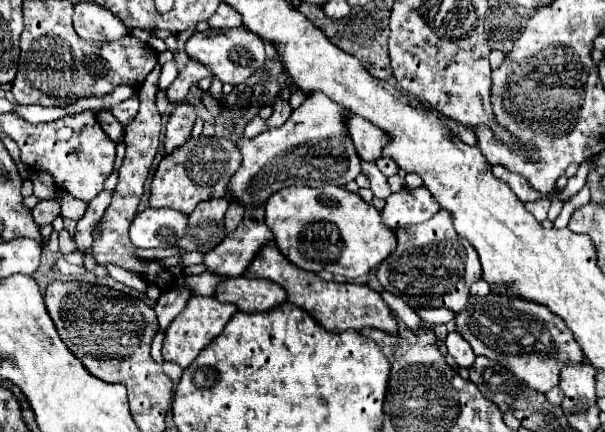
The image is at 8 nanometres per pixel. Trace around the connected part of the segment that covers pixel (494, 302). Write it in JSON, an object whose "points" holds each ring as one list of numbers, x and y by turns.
{"points":[[488,293,486,297,470,297,468,307,456,315,456,331,470,343,476,355,490,357,502,363,514,377,536,391,550,391,558,385,560,369,566,363,584,363,582,347,558,315,550,315,546,307,518,297,500,297]]}

